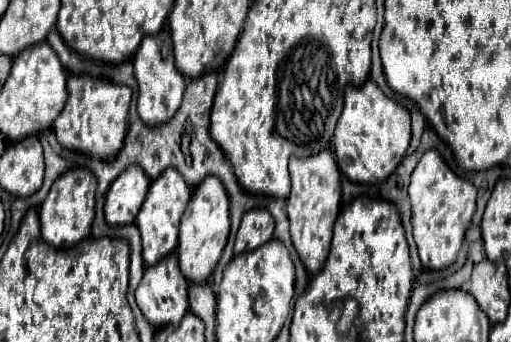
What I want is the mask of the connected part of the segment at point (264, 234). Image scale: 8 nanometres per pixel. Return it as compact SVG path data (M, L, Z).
M251 209L243 215L235 237L235 253L247 253L273 237L275 219L267 209Z

